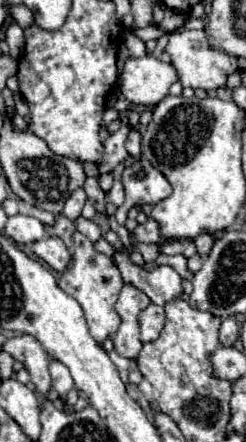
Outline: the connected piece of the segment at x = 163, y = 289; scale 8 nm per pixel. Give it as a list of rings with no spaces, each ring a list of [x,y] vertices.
[[[125,253],[117,255],[117,265],[119,265],[123,281],[129,285],[135,285],[155,305],[165,305],[167,301],[183,293],[181,277],[169,265],[161,265],[153,271],[145,271],[139,265],[131,263],[131,259]]]

